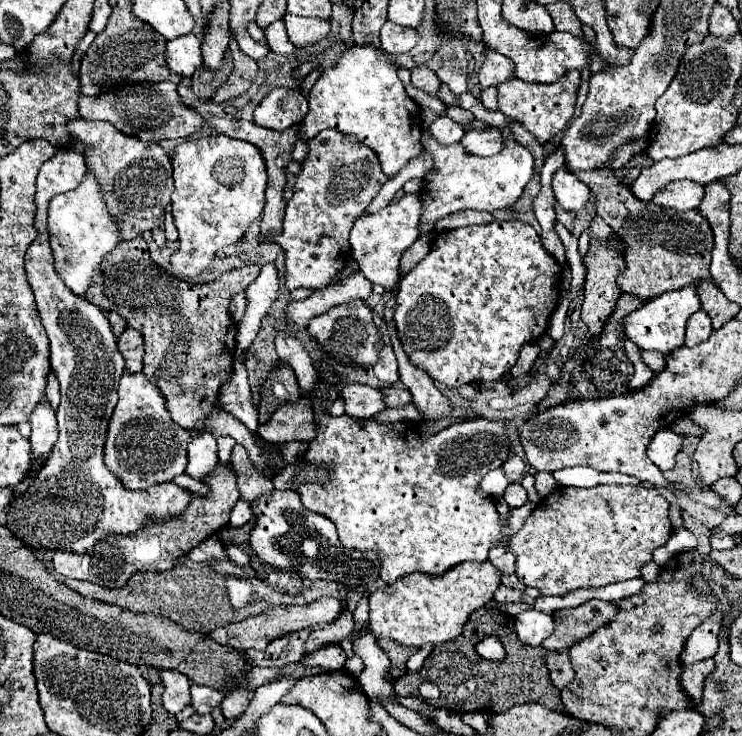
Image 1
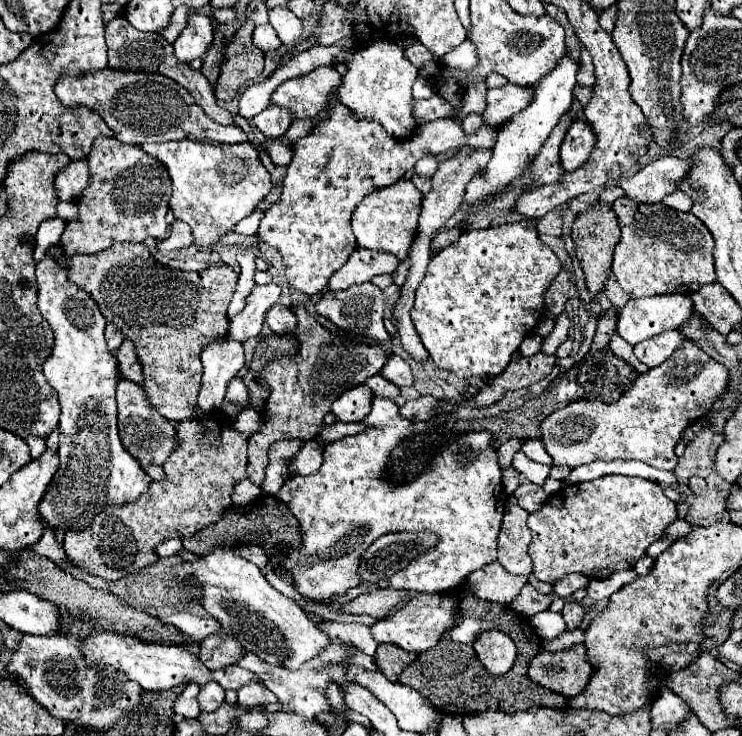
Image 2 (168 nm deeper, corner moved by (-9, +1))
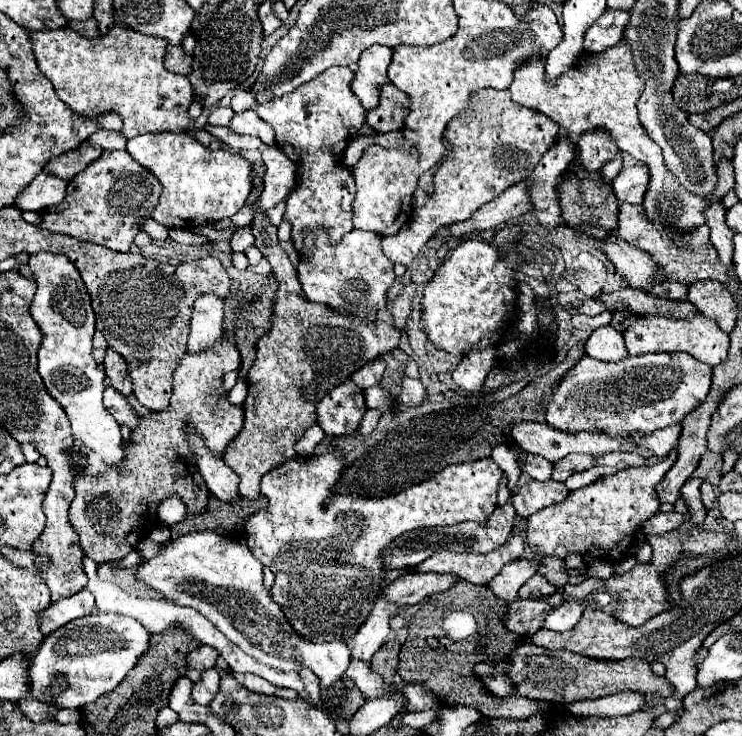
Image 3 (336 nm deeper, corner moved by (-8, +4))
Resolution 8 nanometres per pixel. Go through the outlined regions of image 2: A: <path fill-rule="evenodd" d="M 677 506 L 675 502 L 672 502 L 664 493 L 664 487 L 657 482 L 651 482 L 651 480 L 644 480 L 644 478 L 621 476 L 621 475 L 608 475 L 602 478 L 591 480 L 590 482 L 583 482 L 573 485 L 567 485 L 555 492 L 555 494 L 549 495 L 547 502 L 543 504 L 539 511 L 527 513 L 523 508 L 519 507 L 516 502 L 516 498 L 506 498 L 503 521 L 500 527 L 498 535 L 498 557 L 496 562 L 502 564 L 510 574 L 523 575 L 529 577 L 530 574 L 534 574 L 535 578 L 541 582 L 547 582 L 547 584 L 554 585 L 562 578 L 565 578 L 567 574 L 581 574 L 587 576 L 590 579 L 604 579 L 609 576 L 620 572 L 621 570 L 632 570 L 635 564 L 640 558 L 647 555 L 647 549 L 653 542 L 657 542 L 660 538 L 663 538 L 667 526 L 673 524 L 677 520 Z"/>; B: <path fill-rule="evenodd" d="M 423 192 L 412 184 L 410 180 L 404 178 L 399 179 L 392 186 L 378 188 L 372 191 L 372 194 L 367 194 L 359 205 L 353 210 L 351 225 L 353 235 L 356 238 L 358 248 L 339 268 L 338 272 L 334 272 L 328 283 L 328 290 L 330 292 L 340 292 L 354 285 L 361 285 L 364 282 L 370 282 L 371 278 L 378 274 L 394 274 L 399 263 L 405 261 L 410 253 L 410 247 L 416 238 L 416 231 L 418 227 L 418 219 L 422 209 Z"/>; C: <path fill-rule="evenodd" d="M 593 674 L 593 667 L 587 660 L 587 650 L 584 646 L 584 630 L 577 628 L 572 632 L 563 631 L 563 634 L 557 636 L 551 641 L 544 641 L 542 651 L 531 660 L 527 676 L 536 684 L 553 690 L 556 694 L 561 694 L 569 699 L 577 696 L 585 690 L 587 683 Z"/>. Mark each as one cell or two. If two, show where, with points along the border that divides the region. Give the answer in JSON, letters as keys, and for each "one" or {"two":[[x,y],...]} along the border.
{"A":{"two":[[529,513],[526,524],[531,539],[527,553],[532,563],[532,573]]},"B":{"two":[[358,247],[388,250],[399,262]]},"C":{"two":[[583,643],[578,642],[565,649],[542,649]]}}

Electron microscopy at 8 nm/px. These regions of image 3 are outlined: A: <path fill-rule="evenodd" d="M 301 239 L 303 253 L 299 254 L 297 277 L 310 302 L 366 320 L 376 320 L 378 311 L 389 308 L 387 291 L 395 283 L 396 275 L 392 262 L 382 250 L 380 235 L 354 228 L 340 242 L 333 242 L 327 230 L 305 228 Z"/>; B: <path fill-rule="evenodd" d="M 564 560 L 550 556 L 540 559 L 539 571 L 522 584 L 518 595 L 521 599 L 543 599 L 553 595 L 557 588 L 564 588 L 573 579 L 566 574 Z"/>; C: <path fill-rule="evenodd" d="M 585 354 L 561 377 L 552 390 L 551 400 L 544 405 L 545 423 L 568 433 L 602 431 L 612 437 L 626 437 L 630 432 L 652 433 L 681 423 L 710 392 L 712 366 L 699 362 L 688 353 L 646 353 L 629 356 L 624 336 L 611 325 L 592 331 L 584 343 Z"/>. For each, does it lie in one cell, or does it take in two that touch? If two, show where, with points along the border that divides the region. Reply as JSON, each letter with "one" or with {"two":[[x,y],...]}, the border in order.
{"A":"one","B":{"two":[[536,572],[539,572],[556,588]]},"C":{"two":[[585,354],[605,361],[616,361],[628,356]]}}

